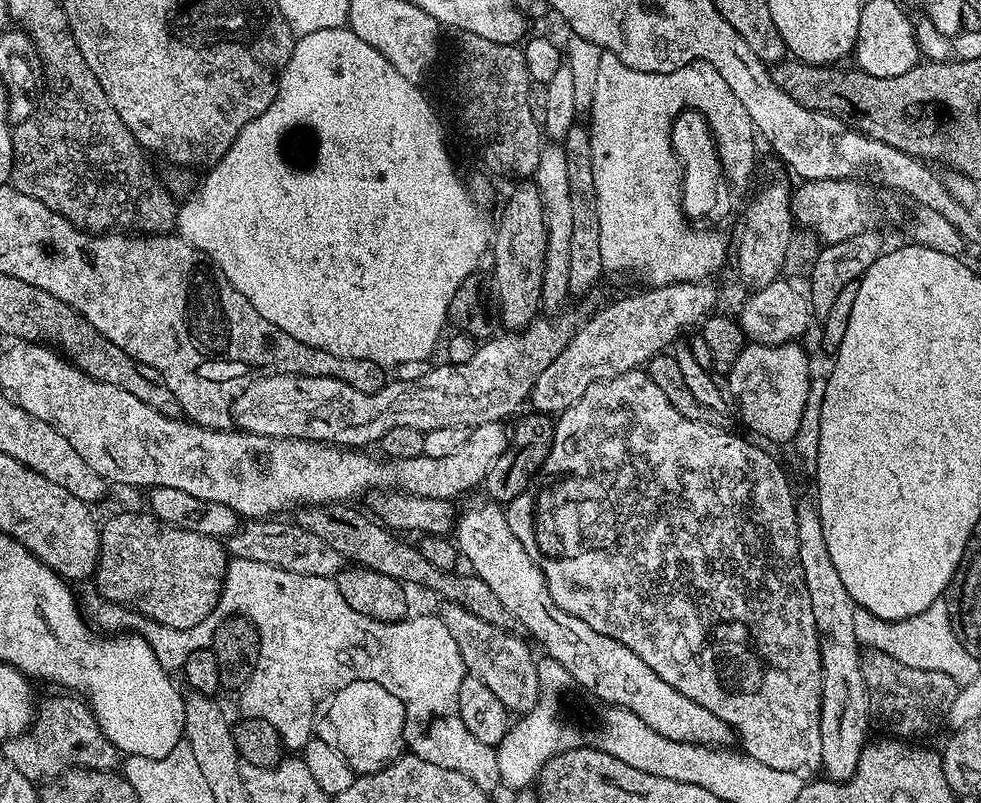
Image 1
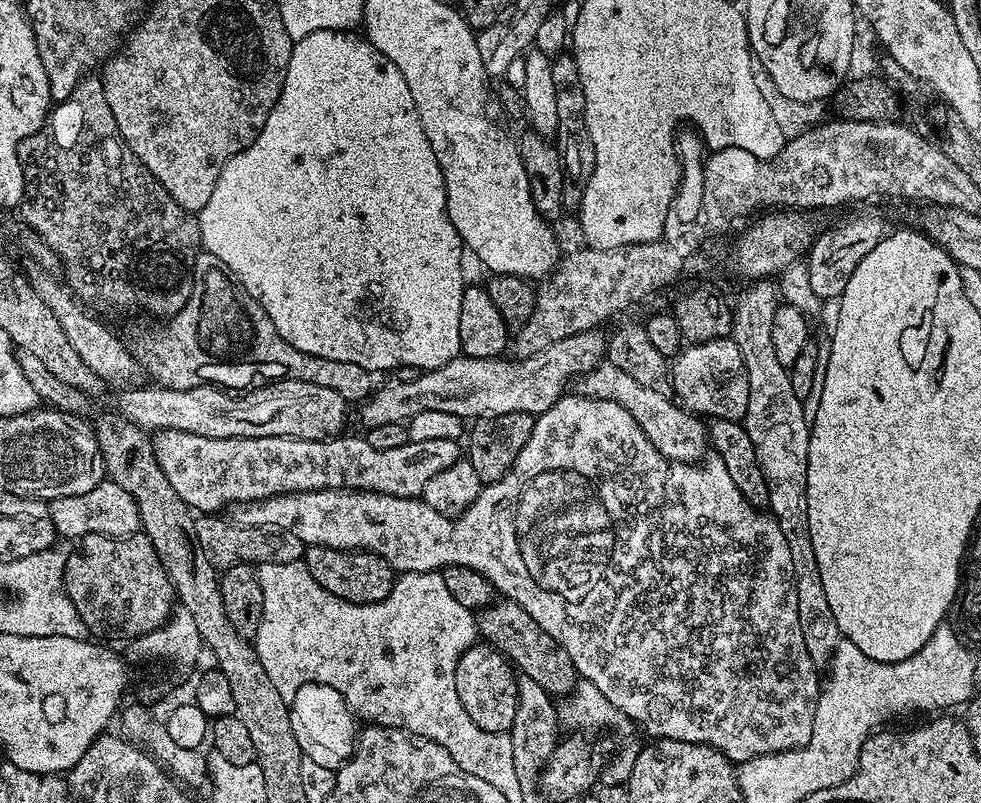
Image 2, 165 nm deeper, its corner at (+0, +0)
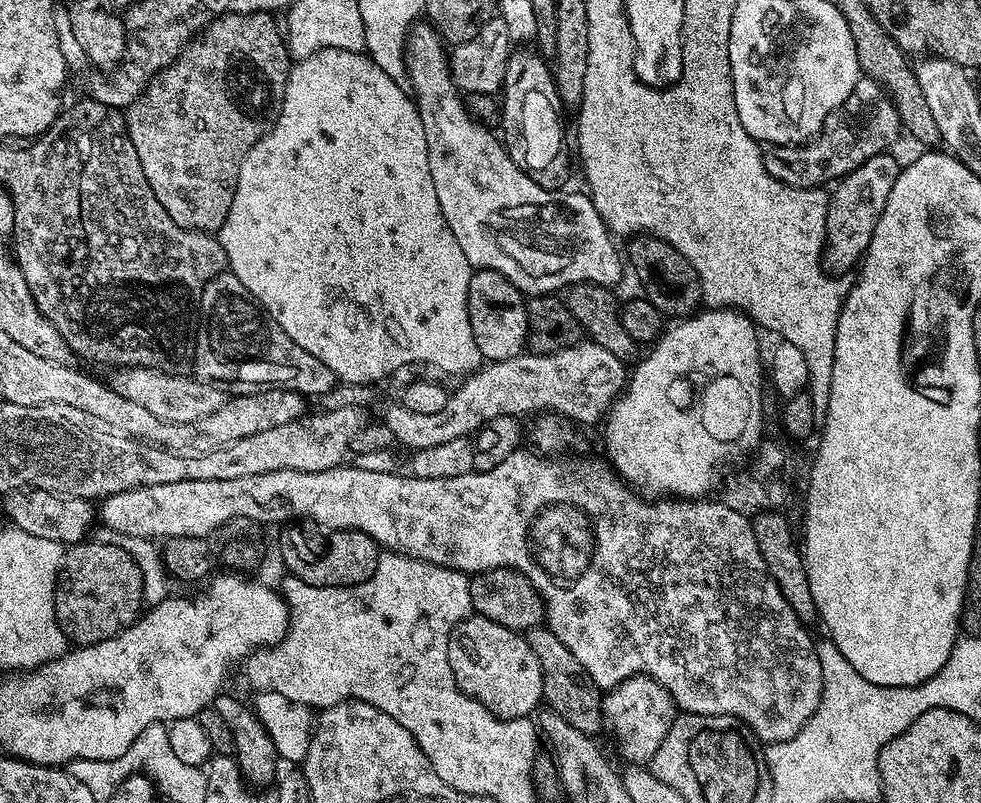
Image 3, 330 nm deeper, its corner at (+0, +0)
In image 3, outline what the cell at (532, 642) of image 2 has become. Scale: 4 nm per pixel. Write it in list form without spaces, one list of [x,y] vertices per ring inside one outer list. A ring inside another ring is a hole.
[[[546,626],[532,628],[526,632],[526,639],[530,650],[538,658],[538,666],[542,666],[543,703],[551,711],[557,712],[574,730],[582,730],[582,734],[599,737],[600,727],[606,724],[606,705],[602,699],[601,689],[596,687],[593,680],[585,676],[578,658],[558,642],[558,638]]]

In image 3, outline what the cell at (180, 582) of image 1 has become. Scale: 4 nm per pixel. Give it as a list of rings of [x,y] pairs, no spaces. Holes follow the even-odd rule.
[[[88,543],[72,545],[75,551],[67,555],[68,564],[58,582],[56,620],[76,646],[120,635],[140,619],[144,604],[143,576],[131,554],[114,543]]]

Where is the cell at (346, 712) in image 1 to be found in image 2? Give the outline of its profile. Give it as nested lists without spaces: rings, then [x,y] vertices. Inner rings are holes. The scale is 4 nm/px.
[[[303,684],[298,691],[291,693],[288,713],[290,714],[290,726],[294,730],[294,739],[298,741],[300,753],[303,756],[333,770],[338,770],[352,757],[352,752],[356,749],[358,720],[344,700],[344,695],[334,690],[334,686]]]

